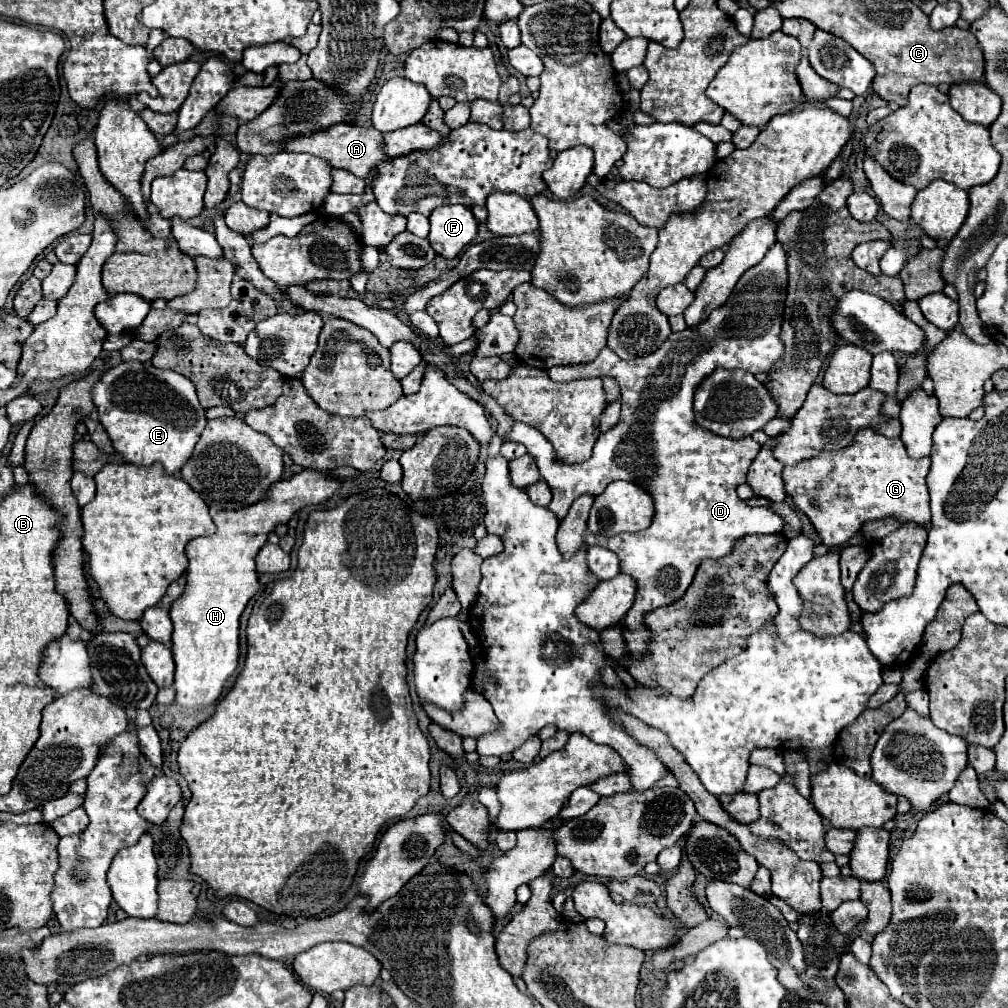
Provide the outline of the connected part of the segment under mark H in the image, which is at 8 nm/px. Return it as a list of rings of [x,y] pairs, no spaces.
[[[304,469],[290,479],[280,479],[274,483],[274,487],[268,487],[268,495],[260,499],[260,503],[254,503],[252,507],[244,507],[238,511],[218,511],[214,515],[214,523],[218,531],[210,537],[196,537],[186,545],[186,557],[190,561],[190,567],[186,571],[186,591],[180,599],[172,603],[170,617],[174,623],[174,633],[172,633],[172,653],[176,661],[176,677],[174,677],[174,687],[176,687],[176,705],[182,711],[194,711],[202,709],[208,705],[214,705],[220,695],[226,679],[236,671],[238,667],[238,621],[240,615],[246,607],[246,603],[256,595],[260,581],[254,569],[254,557],[262,543],[268,541],[268,535],[274,531],[276,525],[288,523],[300,509],[308,505],[320,505],[326,503],[336,489],[342,483],[334,477],[330,477],[328,471],[314,471],[314,469]]]

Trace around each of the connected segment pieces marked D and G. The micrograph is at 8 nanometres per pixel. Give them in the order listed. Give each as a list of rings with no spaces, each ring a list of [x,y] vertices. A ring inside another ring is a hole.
[[[774,243],[770,251],[764,255],[764,259],[750,267],[742,279],[738,279],[736,289],[728,297],[728,301],[714,309],[712,315],[696,325],[688,327],[682,333],[672,333],[670,339],[652,355],[636,357],[630,361],[620,359],[612,349],[604,347],[596,361],[584,363],[584,365],[560,365],[548,369],[548,375],[554,381],[574,381],[574,379],[586,379],[586,377],[614,377],[622,391],[622,415],[618,425],[608,429],[606,433],[600,433],[594,453],[584,463],[560,463],[556,459],[554,447],[548,445],[548,439],[540,431],[536,431],[530,425],[524,425],[520,421],[514,423],[512,431],[508,433],[508,441],[518,441],[526,445],[528,453],[534,457],[536,467],[542,475],[542,479],[552,489],[552,503],[548,505],[550,511],[562,521],[572,505],[574,499],[580,495],[600,495],[612,481],[624,479],[634,481],[640,487],[644,487],[656,501],[656,515],[652,519],[652,525],[640,533],[622,533],[606,539],[601,535],[590,537],[588,545],[600,545],[604,549],[610,549],[620,559],[620,571],[630,575],[638,589],[636,589],[636,601],[628,615],[622,621],[622,635],[626,641],[628,655],[632,659],[642,659],[644,653],[648,653],[648,645],[652,641],[652,633],[644,625],[644,615],[648,611],[654,611],[656,607],[666,607],[676,603],[684,597],[686,589],[690,587],[690,581],[694,579],[694,573],[702,559],[718,559],[732,551],[734,543],[746,535],[752,533],[780,533],[784,527],[784,521],[780,515],[770,511],[768,507],[748,507],[738,495],[736,487],[746,481],[746,473],[756,459],[760,451],[760,443],[756,443],[752,437],[744,439],[726,439],[720,435],[710,433],[708,429],[700,429],[694,423],[694,411],[692,411],[692,395],[700,381],[710,375],[716,367],[724,369],[752,369],[752,373],[766,373],[770,371],[782,357],[784,345],[780,341],[780,327],[782,327],[782,313],[784,313],[784,301],[786,301],[786,285],[788,285],[788,271],[786,271],[786,251],[780,243]]]
[[[860,429],[854,437],[854,445],[842,451],[824,451],[818,457],[798,463],[796,467],[784,469],[786,493],[794,499],[796,507],[804,511],[816,527],[822,543],[826,547],[836,547],[846,543],[852,535],[856,535],[864,521],[882,519],[882,517],[898,517],[900,521],[914,521],[918,525],[930,523],[930,505],[928,505],[928,487],[926,475],[930,471],[930,459],[910,459],[906,447],[900,437],[888,439],[874,429]]]

